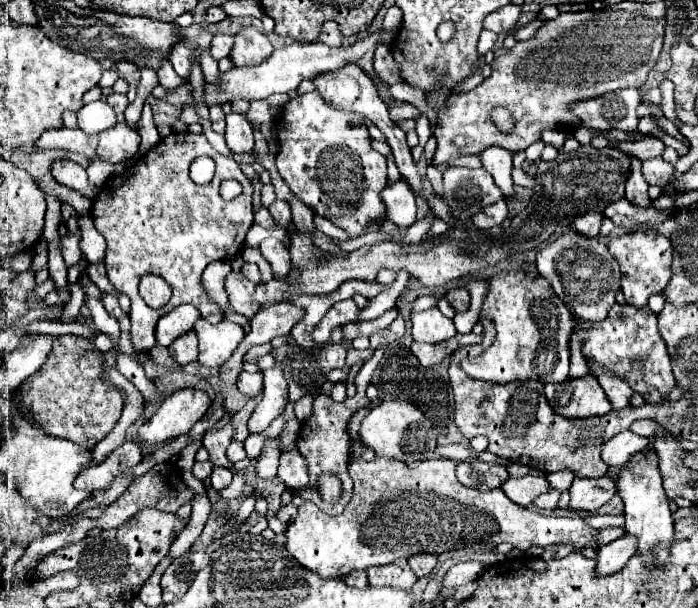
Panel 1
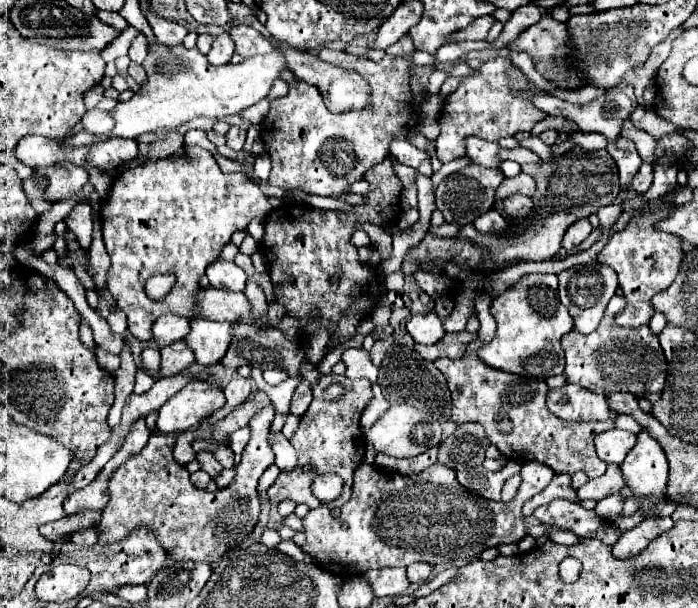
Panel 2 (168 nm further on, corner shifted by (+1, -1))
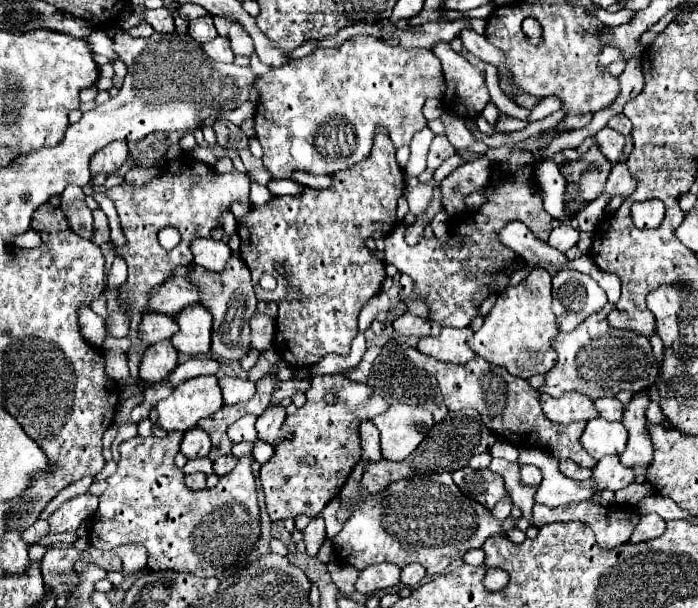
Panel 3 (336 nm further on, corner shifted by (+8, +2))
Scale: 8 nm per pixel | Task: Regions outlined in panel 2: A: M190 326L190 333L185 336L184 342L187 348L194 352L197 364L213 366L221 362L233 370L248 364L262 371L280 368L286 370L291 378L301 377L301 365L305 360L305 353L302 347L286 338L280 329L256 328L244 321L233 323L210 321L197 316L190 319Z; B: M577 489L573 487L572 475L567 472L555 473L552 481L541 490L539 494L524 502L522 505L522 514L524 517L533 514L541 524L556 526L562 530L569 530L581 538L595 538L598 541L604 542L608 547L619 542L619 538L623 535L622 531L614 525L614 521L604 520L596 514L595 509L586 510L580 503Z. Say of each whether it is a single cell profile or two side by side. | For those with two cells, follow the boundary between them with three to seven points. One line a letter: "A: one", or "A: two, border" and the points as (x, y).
A: two, border (231, 323), (232, 337), (221, 361)
B: two, border (579, 503), (557, 498), (539, 506), (533, 513)

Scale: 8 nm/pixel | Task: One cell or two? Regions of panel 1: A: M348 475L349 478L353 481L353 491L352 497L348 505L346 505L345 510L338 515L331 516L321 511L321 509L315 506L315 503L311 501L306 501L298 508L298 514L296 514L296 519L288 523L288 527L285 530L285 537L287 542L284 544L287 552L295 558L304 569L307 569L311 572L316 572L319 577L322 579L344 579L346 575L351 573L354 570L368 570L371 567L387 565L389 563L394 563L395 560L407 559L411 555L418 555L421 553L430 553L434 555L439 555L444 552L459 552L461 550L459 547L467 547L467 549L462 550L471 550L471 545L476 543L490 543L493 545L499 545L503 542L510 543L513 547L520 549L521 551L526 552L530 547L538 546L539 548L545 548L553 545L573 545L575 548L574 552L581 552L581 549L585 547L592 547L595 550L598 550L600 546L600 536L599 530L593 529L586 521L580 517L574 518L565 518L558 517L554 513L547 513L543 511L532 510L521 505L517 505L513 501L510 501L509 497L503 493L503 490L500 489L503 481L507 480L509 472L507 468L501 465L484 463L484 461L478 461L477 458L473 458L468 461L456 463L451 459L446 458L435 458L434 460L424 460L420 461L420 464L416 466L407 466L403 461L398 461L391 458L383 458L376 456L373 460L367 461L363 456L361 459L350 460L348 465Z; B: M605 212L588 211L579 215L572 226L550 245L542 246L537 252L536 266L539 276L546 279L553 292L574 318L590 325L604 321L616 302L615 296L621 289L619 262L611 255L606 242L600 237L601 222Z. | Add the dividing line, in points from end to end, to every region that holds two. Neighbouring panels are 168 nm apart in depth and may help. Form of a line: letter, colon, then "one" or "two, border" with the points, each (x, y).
A: two, border (457, 463), (455, 467), (456, 476), (466, 486), (479, 489), (499, 488)
B: two, border (571, 226), (582, 234), (599, 237)

